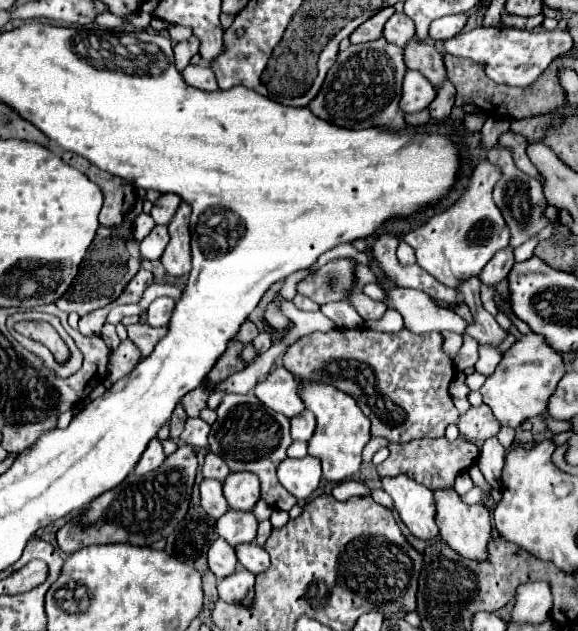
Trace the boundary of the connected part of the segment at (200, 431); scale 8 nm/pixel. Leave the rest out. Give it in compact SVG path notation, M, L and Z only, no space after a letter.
M187 418L185 430L181 434L181 442L193 446L193 448L207 448L207 436L211 426L203 422L201 418Z

